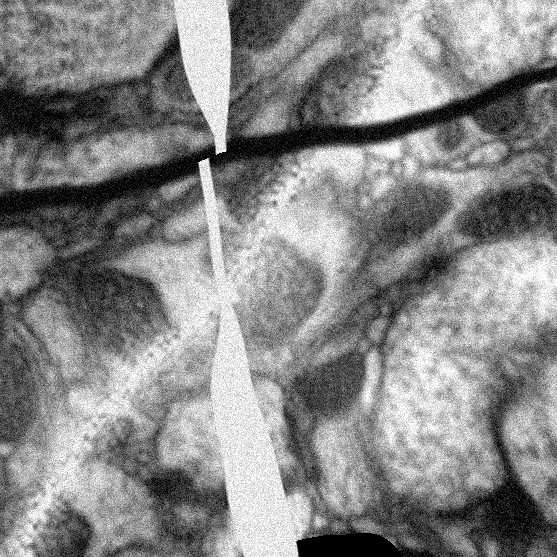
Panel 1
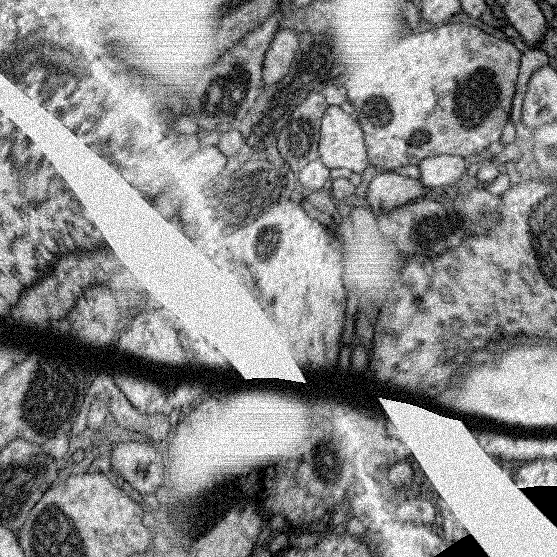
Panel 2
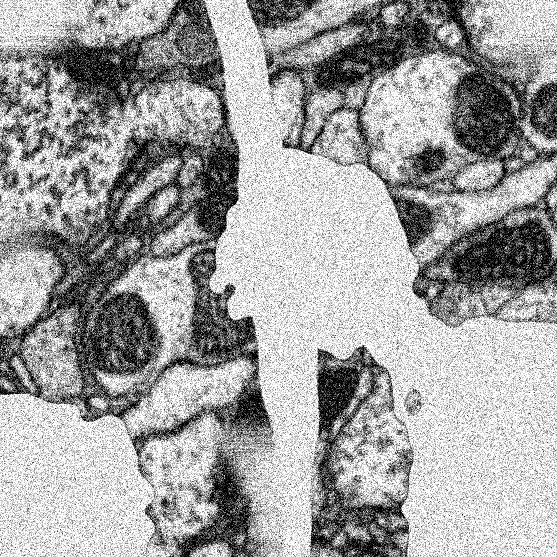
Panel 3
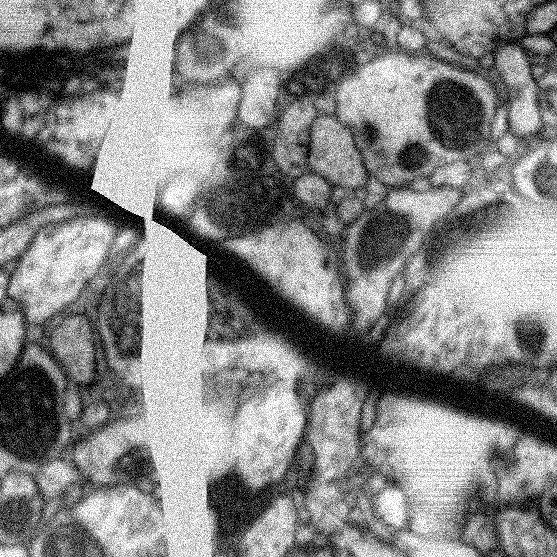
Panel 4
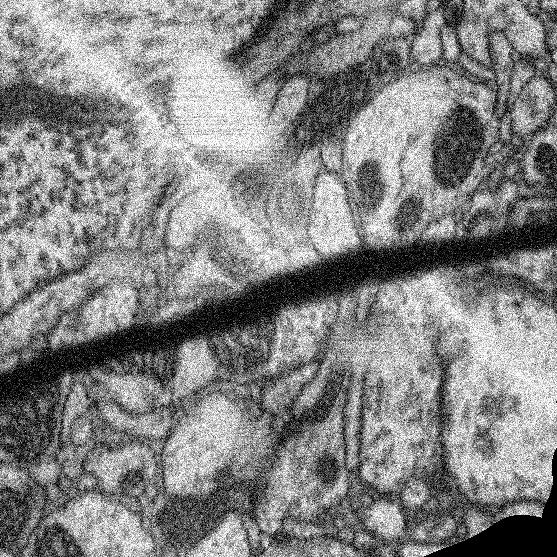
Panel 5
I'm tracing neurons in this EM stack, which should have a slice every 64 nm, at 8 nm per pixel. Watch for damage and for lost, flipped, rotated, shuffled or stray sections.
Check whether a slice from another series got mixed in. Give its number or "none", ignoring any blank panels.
none

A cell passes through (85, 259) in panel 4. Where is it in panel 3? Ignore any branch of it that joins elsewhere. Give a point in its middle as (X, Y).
(10, 301)

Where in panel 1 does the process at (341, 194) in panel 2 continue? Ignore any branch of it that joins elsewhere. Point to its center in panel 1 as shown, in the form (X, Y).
(381, 187)

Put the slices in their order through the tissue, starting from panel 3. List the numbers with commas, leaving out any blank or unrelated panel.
3, 1, 4, 5, 2

